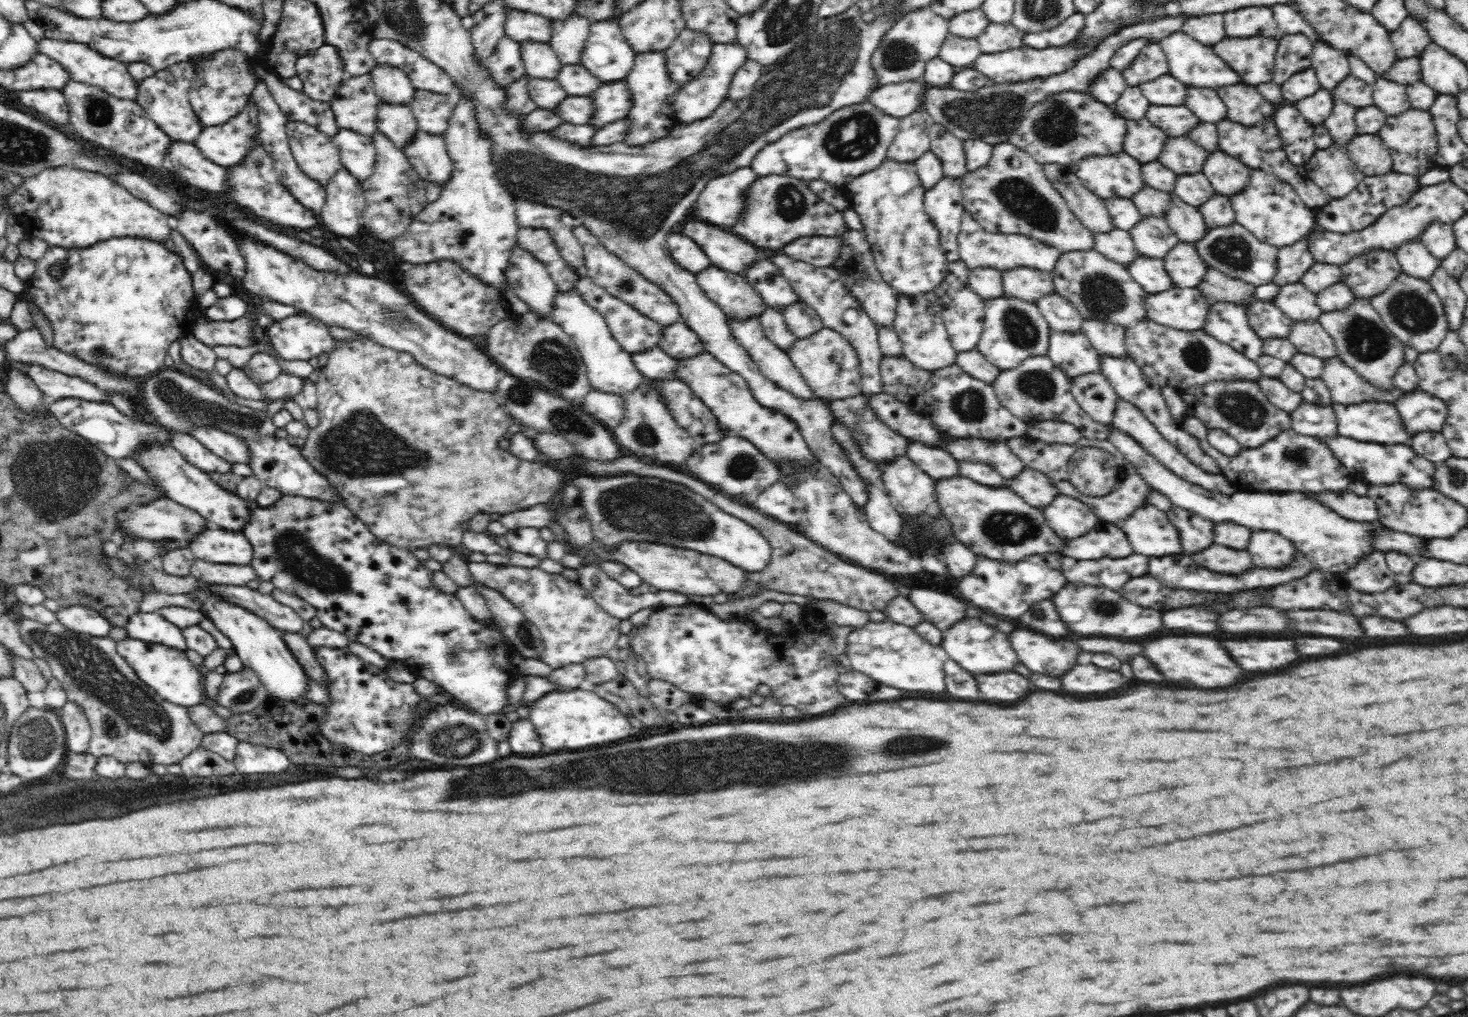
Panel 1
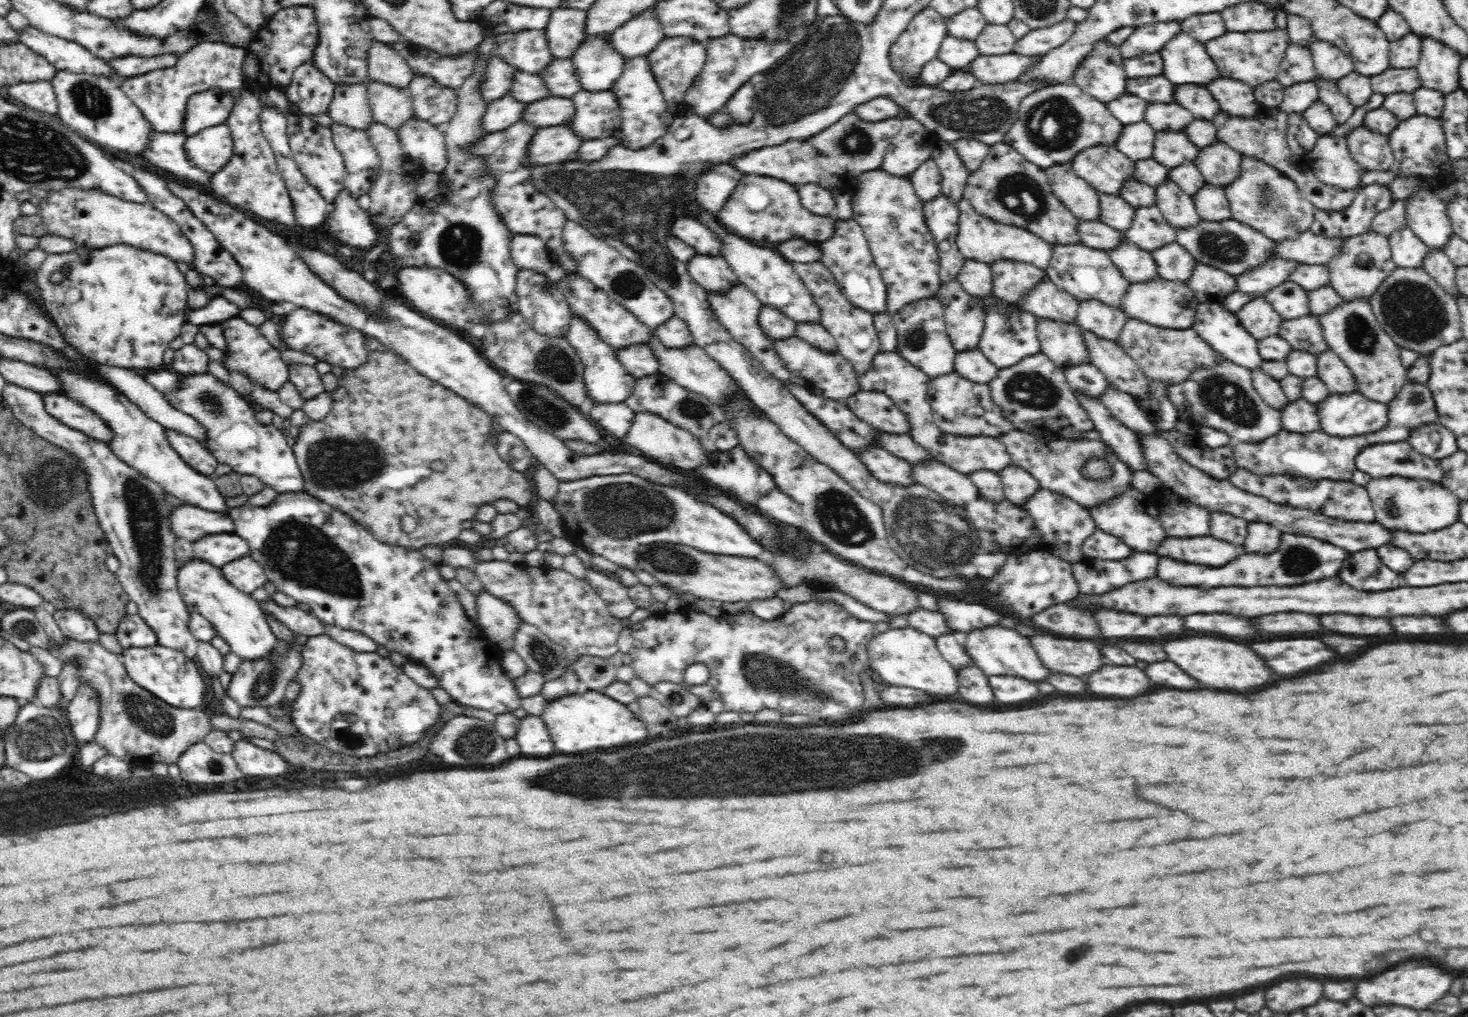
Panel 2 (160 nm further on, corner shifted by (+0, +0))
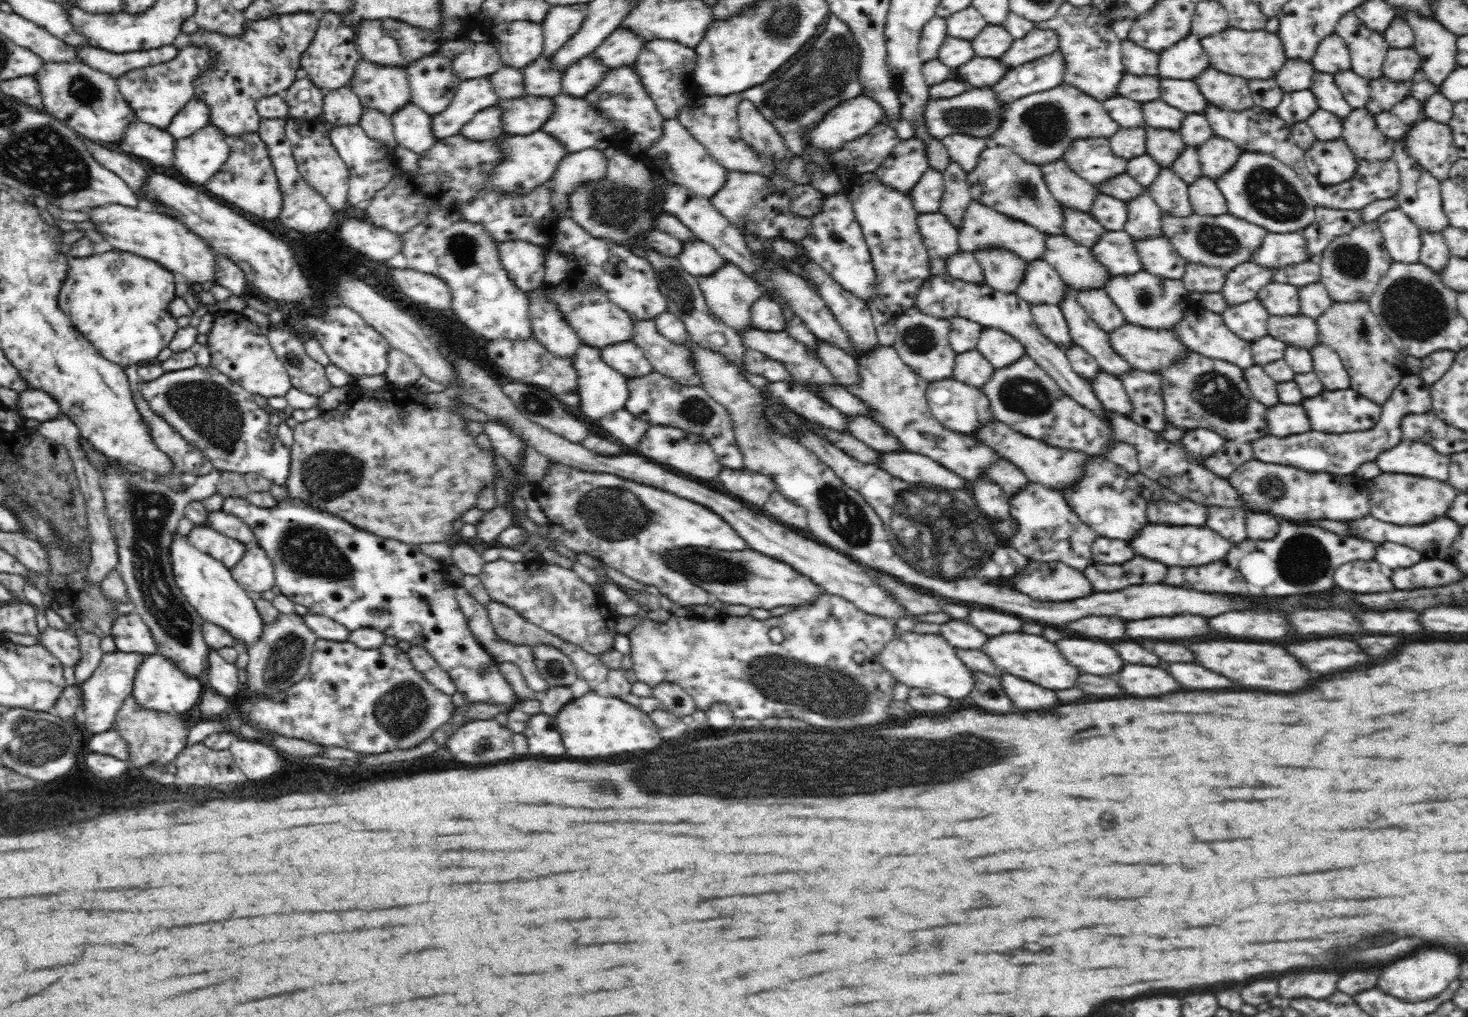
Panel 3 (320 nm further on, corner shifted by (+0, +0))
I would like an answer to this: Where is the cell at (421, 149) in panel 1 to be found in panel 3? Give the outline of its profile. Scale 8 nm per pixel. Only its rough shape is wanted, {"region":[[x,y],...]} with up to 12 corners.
{"region":[[411,102],[391,121],[397,143],[424,158],[439,141],[432,117]]}

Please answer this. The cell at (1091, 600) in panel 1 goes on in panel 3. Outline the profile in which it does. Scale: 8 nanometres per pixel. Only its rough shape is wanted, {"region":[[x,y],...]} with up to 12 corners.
{"region":[[1202,616],[1124,622],[1130,638],[1194,638],[1208,632]]}

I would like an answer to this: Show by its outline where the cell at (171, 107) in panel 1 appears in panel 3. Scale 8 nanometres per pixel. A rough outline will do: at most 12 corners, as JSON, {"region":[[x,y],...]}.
{"region":[[194,43],[126,72],[118,88],[140,121],[167,130],[220,55]]}

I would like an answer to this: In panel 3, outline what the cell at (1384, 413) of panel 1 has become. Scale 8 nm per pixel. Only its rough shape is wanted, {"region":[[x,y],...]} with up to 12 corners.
{"region":[[1352,388],[1304,399],[1312,428],[1330,434],[1370,430],[1377,402]]}

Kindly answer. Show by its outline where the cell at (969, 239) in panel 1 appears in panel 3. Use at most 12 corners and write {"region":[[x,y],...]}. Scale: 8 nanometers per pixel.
{"region":[[968,204],[957,232],[970,254],[1008,249],[1042,259],[1047,236],[1024,222]]}

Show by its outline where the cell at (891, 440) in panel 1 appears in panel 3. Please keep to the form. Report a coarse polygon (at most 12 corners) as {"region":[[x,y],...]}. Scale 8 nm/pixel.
{"region":[[774,381],[769,392],[807,421],[849,433],[848,415],[812,389]]}

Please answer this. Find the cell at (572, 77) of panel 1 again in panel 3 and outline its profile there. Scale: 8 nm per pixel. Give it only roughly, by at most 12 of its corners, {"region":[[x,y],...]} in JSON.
{"region":[[542,56],[521,71],[526,95],[562,93],[564,70]]}

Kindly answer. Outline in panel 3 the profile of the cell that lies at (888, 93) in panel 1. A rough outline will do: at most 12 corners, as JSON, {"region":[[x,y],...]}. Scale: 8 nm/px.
{"region":[[872,97],[842,102],[806,142],[838,149],[883,122]]}

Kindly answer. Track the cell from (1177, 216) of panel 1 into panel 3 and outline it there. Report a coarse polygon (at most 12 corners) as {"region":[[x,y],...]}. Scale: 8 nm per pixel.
{"region":[[1170,167],[1148,190],[1163,214],[1195,213],[1189,186]]}

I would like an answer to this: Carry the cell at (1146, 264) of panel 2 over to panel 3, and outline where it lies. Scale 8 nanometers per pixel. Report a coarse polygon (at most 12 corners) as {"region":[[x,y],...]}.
{"region":[[1110,231],[1092,248],[1113,276],[1144,270],[1135,241]]}

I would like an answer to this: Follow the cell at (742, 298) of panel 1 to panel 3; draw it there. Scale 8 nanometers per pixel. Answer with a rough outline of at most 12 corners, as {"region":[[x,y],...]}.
{"region":[[700,240],[684,244],[677,256],[694,277],[712,276],[725,260]]}

